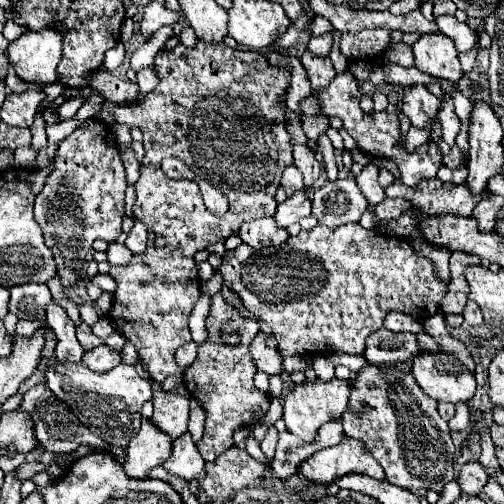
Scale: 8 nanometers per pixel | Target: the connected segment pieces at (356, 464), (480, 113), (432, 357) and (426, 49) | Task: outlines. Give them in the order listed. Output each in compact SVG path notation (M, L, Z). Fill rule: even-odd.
M349 438L339 446L315 452L309 460L301 462L297 474L313 486L329 486L333 480L349 474L365 474L375 480L383 480L383 468L357 440Z
M475 100L469 124L469 176L467 184L473 194L481 194L493 174L503 166L503 130L495 110L485 100Z
M417 354L411 372L421 390L437 402L467 402L475 394L475 376L451 354Z
M425 34L413 44L415 66L431 76L459 82L463 70L459 64L459 52L451 38L445 34Z

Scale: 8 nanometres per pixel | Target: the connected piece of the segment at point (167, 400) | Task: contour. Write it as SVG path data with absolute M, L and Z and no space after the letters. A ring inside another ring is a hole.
M153 382L153 424L167 432L171 438L179 438L187 432L187 420L191 402L185 396L177 396L173 392L165 392L161 384Z

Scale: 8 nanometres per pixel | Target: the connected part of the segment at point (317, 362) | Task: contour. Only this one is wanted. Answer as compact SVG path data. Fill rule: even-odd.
M317 356L311 366L313 366L319 380L333 380L335 378L335 372L333 372L335 366L325 356Z

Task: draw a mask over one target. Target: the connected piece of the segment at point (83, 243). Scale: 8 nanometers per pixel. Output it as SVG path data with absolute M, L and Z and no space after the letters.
M95 118L85 120L81 126L77 126L61 144L59 152L55 156L55 168L45 182L43 190L35 198L35 220L43 228L43 238L49 250L53 252L55 264L57 264L57 276L61 278L61 284L65 288L77 284L83 278L83 262L87 268L87 258L91 254L91 246L97 238L103 240L115 240L121 232L121 218L125 214L125 168L115 144L115 134L111 128Z

